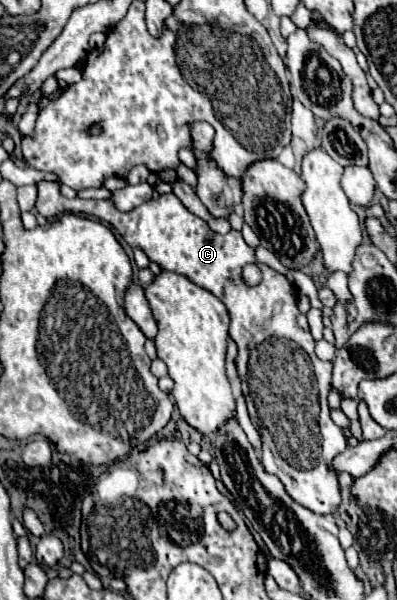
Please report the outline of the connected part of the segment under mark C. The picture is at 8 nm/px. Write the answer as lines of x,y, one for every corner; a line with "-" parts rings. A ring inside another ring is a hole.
39,182
39,196
37,196
37,212
43,218
53,218
61,212
75,212
75,214
89,214
99,220
109,222
131,248
141,248
151,262
157,262
163,270
177,272
187,276
197,286
215,294
229,310
231,328
229,334
239,346
237,370
243,384
243,394
247,400
249,416
257,432
261,434
261,464
267,474
275,474
283,484
287,494
299,502
301,506
309,508
315,514
335,514
341,504
339,480
337,470
331,466
335,454
347,448
347,438
343,430
333,424
327,406
327,392
331,384
331,362
323,362
315,356
315,340
309,332
297,326
297,290
295,286
279,272
269,268
267,264
259,264
263,280
259,286
247,286
241,280
241,270
245,264
255,262
255,250
245,244
239,230
229,230
229,234
213,234
207,224
191,214
175,194
161,194
157,200
147,200
141,206
133,208
131,212
119,212
109,200
79,200
79,198
65,198
59,192
59,182

